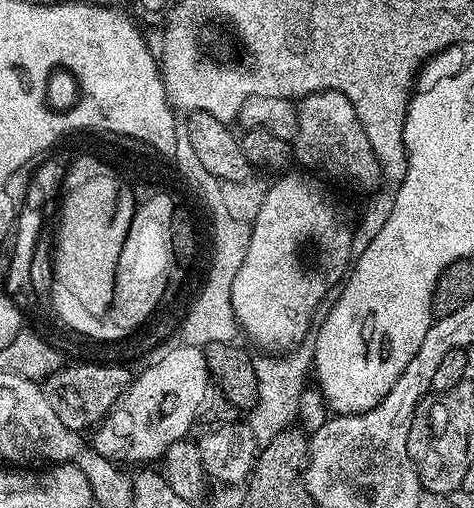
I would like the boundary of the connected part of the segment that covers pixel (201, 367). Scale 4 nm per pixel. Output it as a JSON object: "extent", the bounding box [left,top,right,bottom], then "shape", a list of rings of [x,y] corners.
{"extent":[94,344,209,464],"shape":[[[176,344],[168,354],[162,354],[152,366],[134,375],[127,391],[115,402],[115,407],[98,423],[94,431],[94,453],[119,464],[155,464],[172,444],[182,442],[190,435],[187,433],[207,398],[207,386],[209,390],[207,361],[198,346]]]}

